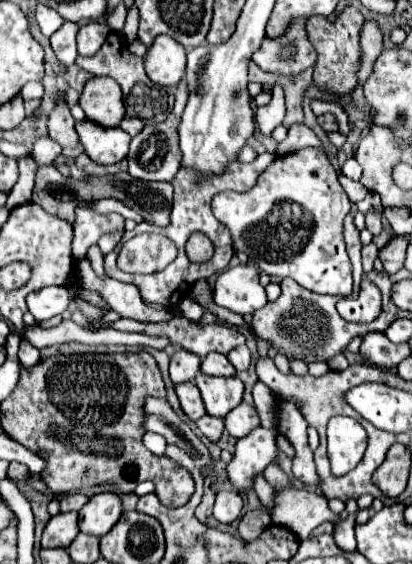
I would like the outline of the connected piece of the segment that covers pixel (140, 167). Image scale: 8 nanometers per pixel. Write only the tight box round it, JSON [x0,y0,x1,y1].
[131,81,189,181]

